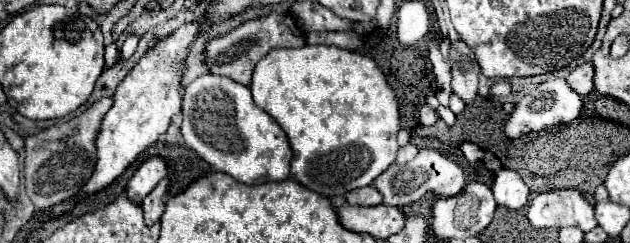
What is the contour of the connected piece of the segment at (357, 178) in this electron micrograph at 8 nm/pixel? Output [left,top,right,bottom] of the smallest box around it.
[250,45,400,197]

